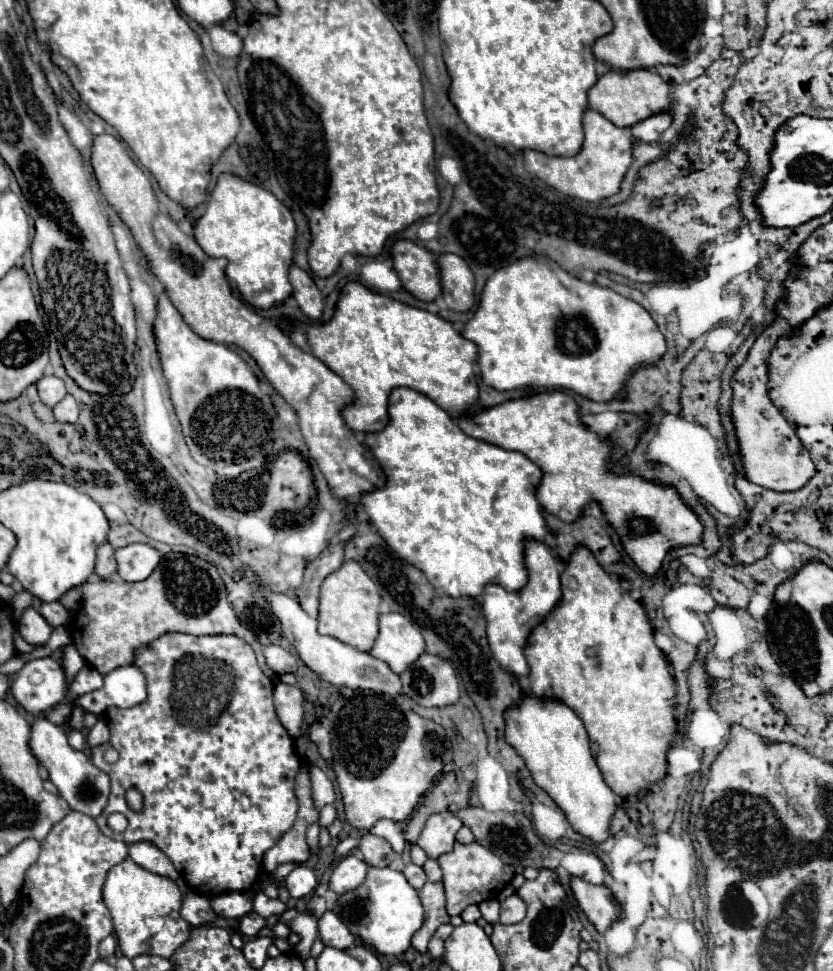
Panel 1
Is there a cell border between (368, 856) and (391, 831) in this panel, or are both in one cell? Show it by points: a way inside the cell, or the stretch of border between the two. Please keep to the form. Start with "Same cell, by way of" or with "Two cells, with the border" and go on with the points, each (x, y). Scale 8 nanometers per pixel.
Two cells, with the border (368, 832), (387, 840), (387, 842), (389, 842), (391, 848), (393, 848), (398, 857)

